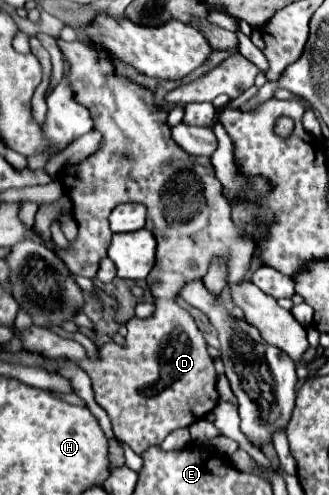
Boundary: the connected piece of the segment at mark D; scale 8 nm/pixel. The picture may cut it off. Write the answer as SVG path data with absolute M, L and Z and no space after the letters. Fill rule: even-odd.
M58 40L58 44L72 64L70 80L72 80L72 90L76 94L76 100L80 104L88 106L88 110L92 112L96 130L102 132L102 136L104 136L100 150L94 156L86 158L78 166L64 168L64 172L60 174L62 186L74 202L74 218L78 222L76 242L72 242L70 250L60 248L60 256L64 256L64 262L72 274L94 278L100 268L100 260L108 256L108 246L112 240L112 230L108 224L110 212L118 204L124 204L124 202L146 204L148 206L146 228L154 232L156 242L158 242L156 266L152 268L152 272L146 278L148 288L154 296L154 312L152 312L152 316L148 316L144 320L142 318L128 320L126 344L118 346L116 342L108 342L108 344L98 346L98 360L90 360L84 347L77 341L60 338L58 334L54 334L46 328L40 328L40 326L30 326L28 330L22 330L18 334L18 338L22 342L22 350L26 350L26 352L38 352L48 358L67 357L76 366L80 366L92 380L92 390L94 390L96 402L98 402L98 406L102 406L106 410L106 414L112 422L114 436L118 440L122 440L124 444L128 444L136 454L142 454L150 446L158 446L172 430L190 426L198 418L204 418L204 414L214 410L214 406L218 404L218 390L216 390L218 374L214 370L212 358L208 356L206 342L200 342L200 332L196 332L196 328L184 326L182 310L176 304L178 292L190 280L202 280L206 276L212 258L226 256L226 266L228 266L226 284L230 288L232 304L242 308L244 320L260 332L260 336L266 344L280 348L292 360L300 360L304 350L308 348L306 330L302 324L296 322L296 318L288 310L280 308L272 296L264 294L258 286L254 286L244 276L244 272L250 270L254 249L263 234L264 227L256 224L257 233L254 234L246 229L238 229L232 224L228 202L222 196L222 184L214 174L214 166L212 166L210 158L196 158L196 156L190 156L184 150L180 150L180 146L170 138L170 126L166 124L168 114L154 104L152 92L146 88L140 88L138 84L134 84L126 78L120 78L114 72L114 66L108 58L98 56L98 52L94 52L88 44L84 44L80 40L78 42ZM248 234L251 235L249 240L246 238Z

